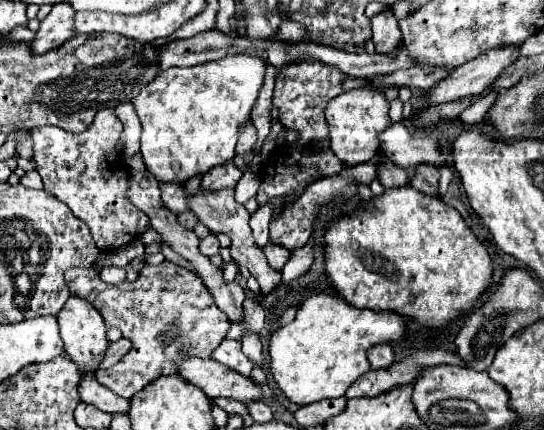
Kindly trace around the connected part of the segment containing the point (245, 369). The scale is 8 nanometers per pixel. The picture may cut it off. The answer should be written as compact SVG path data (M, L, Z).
M224 339L216 347L216 351L212 351L212 359L218 361L218 363L228 365L230 369L234 369L242 375L250 375L250 371L252 371L252 363L248 363L246 355L242 353L240 341L234 341L234 339Z

